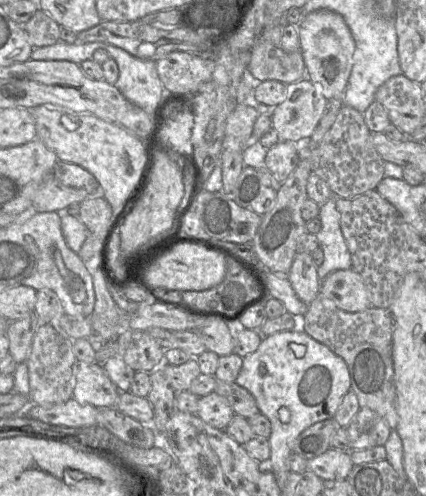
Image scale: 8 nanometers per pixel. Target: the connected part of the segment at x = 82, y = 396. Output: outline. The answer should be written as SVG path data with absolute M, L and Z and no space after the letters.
M77 363L73 398L79 403L98 409L116 407L119 394L102 364Z

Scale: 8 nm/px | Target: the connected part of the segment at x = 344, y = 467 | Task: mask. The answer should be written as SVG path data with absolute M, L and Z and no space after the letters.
M330 448L320 456L308 460L307 470L321 480L345 480L353 466L350 451Z

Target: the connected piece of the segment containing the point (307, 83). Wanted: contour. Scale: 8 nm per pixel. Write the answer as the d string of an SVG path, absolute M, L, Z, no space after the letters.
M309 79L286 85L285 100L274 108L272 127L280 140L297 145L308 140L318 125L327 99Z

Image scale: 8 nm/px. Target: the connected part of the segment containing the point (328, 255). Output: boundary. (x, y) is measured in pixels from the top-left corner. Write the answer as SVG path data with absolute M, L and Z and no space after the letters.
M336 196L329 198L320 206L318 217L321 229L316 234L319 246L324 253L317 274L322 281L328 274L352 268L352 259L340 227L340 214L336 208Z

